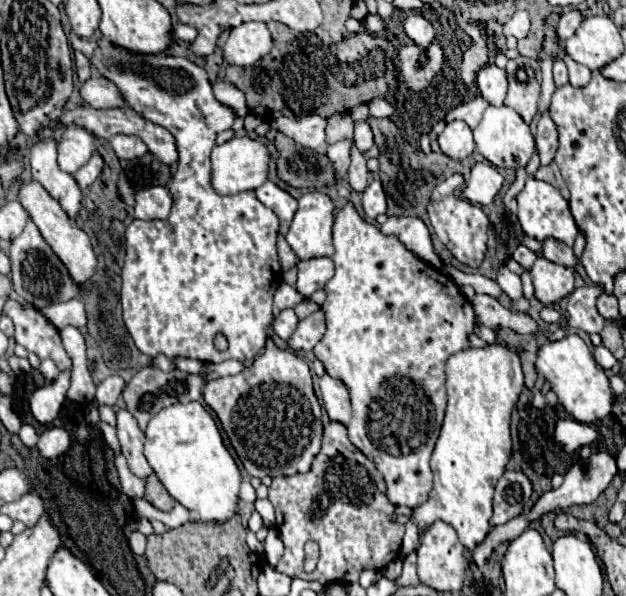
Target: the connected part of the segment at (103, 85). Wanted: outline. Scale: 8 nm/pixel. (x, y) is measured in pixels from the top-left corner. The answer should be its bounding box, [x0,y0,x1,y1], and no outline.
[80,74,126,108]

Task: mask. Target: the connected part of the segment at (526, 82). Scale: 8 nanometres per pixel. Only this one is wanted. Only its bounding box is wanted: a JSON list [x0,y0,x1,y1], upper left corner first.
[504,56,542,124]

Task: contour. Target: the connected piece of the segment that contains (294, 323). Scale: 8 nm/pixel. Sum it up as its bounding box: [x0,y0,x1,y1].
[274,310,298,340]

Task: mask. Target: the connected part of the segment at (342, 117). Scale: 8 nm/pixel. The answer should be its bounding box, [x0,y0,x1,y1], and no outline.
[326,114,352,142]

